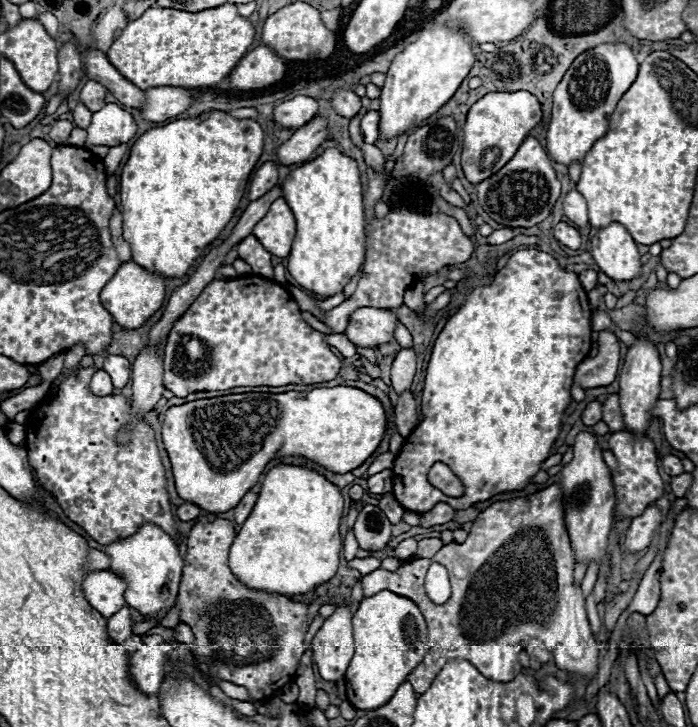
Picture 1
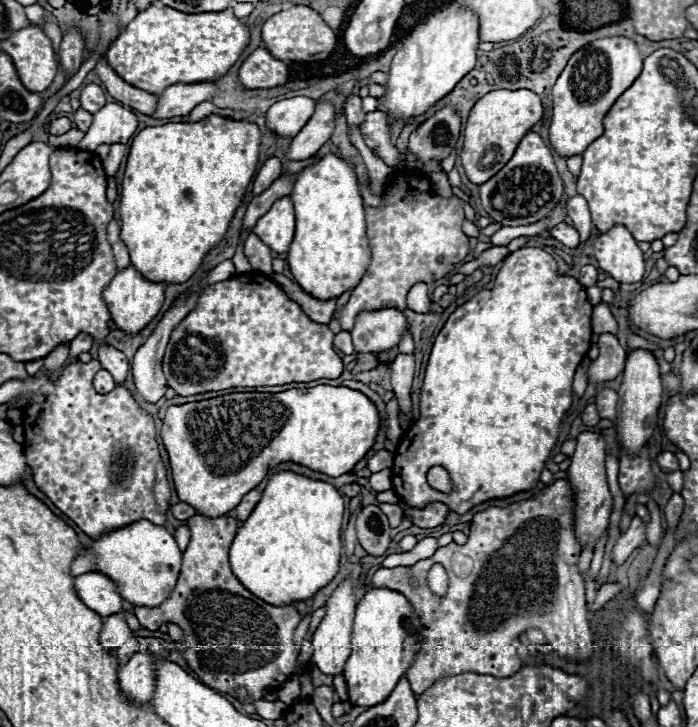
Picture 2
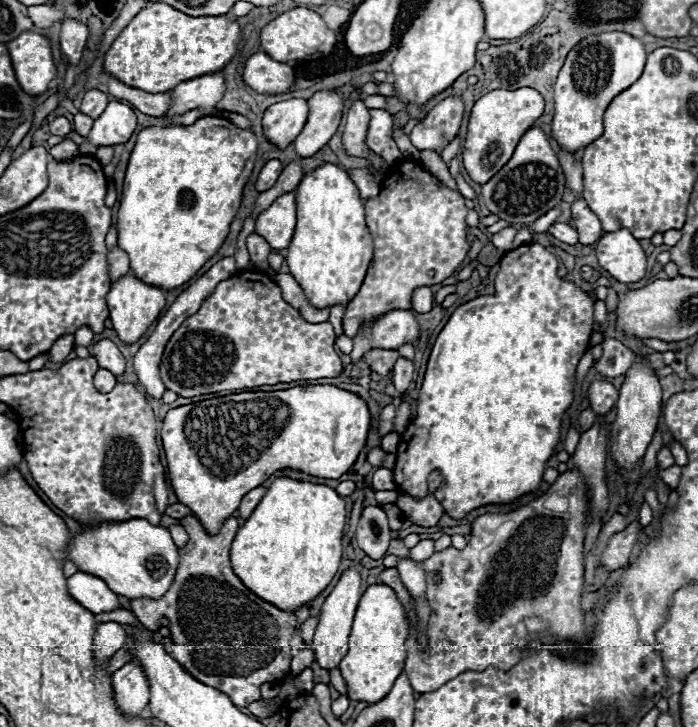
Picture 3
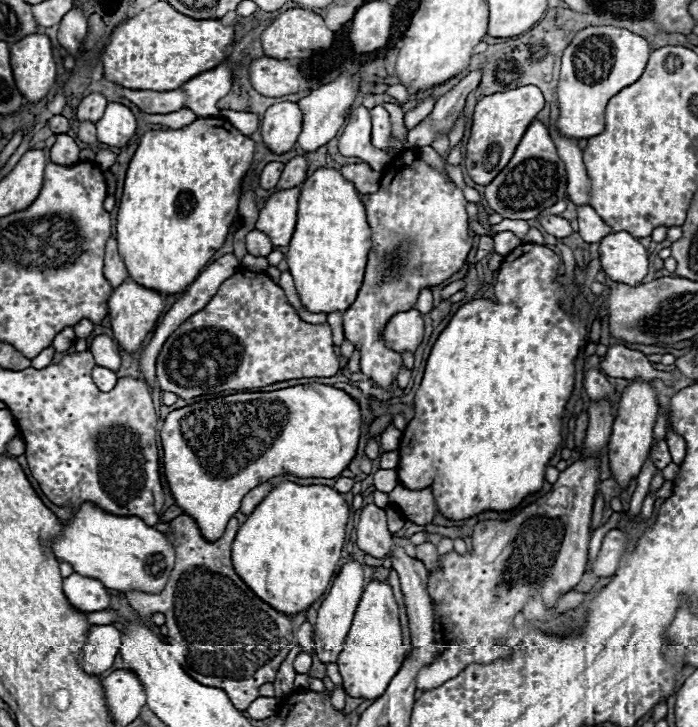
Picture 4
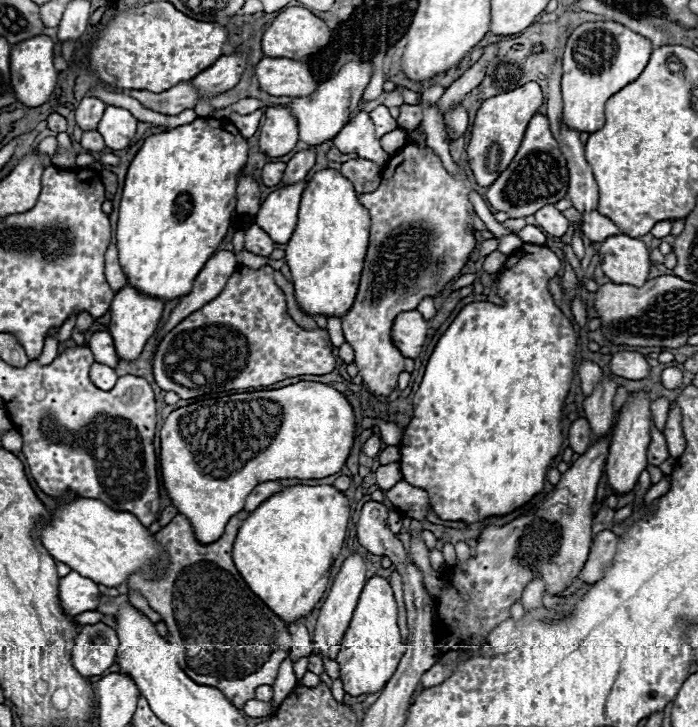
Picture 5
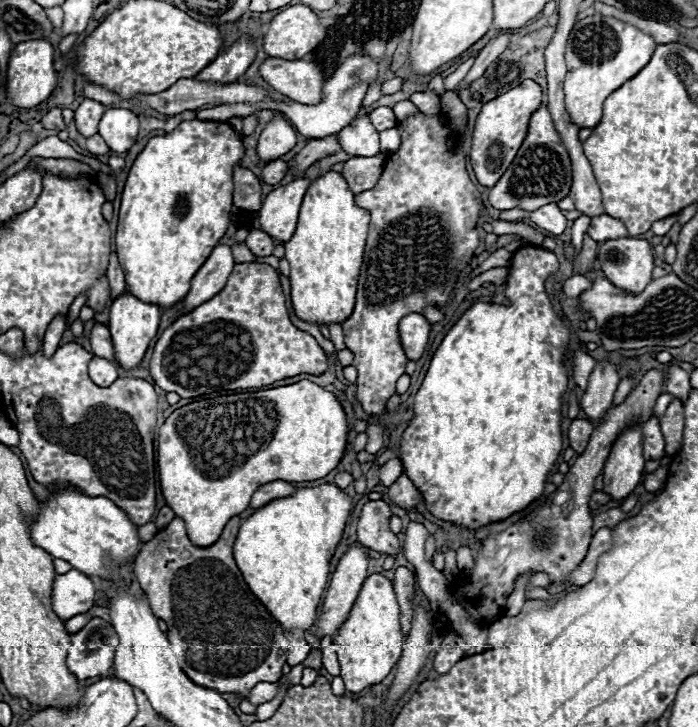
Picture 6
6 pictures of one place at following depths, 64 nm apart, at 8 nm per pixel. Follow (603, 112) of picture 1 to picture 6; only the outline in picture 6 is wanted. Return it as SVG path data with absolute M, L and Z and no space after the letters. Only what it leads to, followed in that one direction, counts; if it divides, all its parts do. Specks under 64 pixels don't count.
M586 16L574 24L574 30L566 44L568 74L564 80L566 110L572 122L582 128L594 128L602 118L602 104L610 92L620 88L624 80L630 80L648 64L656 50L656 42L650 34L626 24L614 16Z

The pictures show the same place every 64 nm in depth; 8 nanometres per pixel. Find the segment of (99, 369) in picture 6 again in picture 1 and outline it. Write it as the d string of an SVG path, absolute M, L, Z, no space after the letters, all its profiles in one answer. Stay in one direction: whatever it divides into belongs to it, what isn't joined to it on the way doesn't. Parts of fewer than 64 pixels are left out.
M98 370L94 376L92 376L92 382L90 382L90 388L96 396L108 396L112 394L114 386L112 386L112 380L110 376L104 372L104 370Z

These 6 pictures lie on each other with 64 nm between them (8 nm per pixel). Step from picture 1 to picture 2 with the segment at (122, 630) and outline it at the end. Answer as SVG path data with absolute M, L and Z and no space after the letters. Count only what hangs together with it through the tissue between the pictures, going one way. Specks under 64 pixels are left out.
M112 614L104 620L102 624L102 632L100 632L100 638L98 638L98 644L102 650L116 650L120 648L128 638L130 638L130 628L128 624L124 622L124 614Z

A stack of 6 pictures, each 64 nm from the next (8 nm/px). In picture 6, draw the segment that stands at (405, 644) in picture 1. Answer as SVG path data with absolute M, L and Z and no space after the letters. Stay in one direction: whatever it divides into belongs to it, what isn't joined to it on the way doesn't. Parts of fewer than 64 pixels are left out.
M370 574L360 592L358 598L346 618L346 622L338 628L338 634L332 640L334 652L338 654L348 692L360 692L372 684L382 682L394 664L400 658L402 652L402 632L400 632L400 608L398 600L392 588L392 582L382 574Z

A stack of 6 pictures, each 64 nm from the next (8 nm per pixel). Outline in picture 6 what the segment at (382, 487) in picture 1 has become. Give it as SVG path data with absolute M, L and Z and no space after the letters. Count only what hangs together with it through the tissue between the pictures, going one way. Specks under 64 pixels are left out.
M392 458L380 468L380 482L384 486L392 486L400 474L402 474L402 462L398 458Z

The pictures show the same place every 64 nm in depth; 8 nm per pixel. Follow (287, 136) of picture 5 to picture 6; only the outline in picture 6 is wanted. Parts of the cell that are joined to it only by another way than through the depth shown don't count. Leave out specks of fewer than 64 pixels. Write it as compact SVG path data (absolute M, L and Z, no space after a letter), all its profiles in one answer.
M276 116L262 132L258 140L258 158L266 164L272 162L284 154L288 154L296 146L296 132L290 126L290 122L284 120L284 116Z

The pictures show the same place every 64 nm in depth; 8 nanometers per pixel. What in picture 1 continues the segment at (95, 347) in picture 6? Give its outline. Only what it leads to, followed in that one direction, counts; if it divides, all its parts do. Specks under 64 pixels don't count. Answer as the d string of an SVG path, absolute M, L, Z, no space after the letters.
M104 354L104 370L112 376L112 382L118 390L130 380L130 362L118 354Z

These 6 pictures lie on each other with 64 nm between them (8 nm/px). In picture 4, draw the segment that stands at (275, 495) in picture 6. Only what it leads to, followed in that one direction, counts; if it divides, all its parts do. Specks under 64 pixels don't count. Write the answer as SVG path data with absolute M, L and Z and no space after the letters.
M264 482L264 484L260 484L260 486L256 486L254 490L250 490L246 496L244 496L244 500L242 500L242 512L248 516L266 496L268 496L268 492L272 490L274 486L272 484L268 484L268 482Z

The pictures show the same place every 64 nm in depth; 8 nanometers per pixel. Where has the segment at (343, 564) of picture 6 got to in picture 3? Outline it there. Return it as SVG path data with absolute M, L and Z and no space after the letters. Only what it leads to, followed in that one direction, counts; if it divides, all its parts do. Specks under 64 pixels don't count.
M350 566L348 570L342 572L338 584L334 586L334 590L330 592L330 596L324 600L322 604L322 610L320 610L320 620L318 620L318 626L316 626L316 634L314 634L314 642L312 642L312 652L316 656L316 662L326 668L326 670L332 670L332 668L338 668L344 652L346 652L346 646L348 646L348 636L350 636L350 628L352 628L352 620L354 620L354 612L356 612L356 606L360 602L360 572Z

